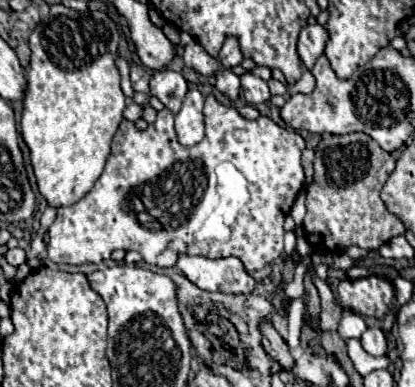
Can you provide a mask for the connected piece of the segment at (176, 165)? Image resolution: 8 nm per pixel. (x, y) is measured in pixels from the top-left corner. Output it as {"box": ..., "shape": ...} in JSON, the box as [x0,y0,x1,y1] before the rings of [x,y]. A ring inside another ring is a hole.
{"box":[48,95,304,273],"shape":[[[214,95],[206,97],[204,103],[204,122],[205,135],[204,139],[192,147],[182,145],[176,139],[174,133],[174,113],[170,109],[162,109],[158,111],[158,117],[152,125],[148,125],[146,131],[138,131],[134,127],[134,123],[130,121],[122,121],[118,127],[118,133],[114,135],[112,141],[112,153],[106,161],[104,173],[100,175],[100,179],[94,183],[94,187],[72,207],[60,207],[56,221],[50,225],[48,233],[50,233],[50,245],[48,245],[48,257],[54,263],[70,263],[70,265],[82,265],[82,263],[102,263],[110,259],[110,253],[116,249],[124,249],[124,251],[138,251],[144,261],[158,265],[158,267],[172,267],[176,263],[178,255],[200,255],[200,257],[208,257],[208,259],[222,259],[222,257],[238,257],[244,265],[244,269],[248,273],[254,273],[258,269],[264,269],[266,265],[270,265],[274,259],[278,259],[282,255],[282,245],[284,245],[284,229],[282,223],[286,219],[286,215],[290,213],[290,207],[296,199],[296,195],[302,189],[304,183],[304,171],[300,165],[300,153],[304,149],[304,139],[300,133],[296,133],[292,127],[284,127],[274,123],[270,117],[258,117],[254,121],[244,119],[238,109],[234,105],[224,105],[220,103]],[[228,165],[232,165],[236,169],[236,173],[228,173]]]}

